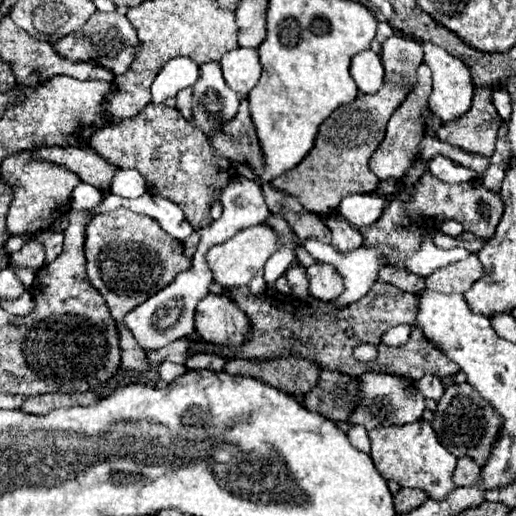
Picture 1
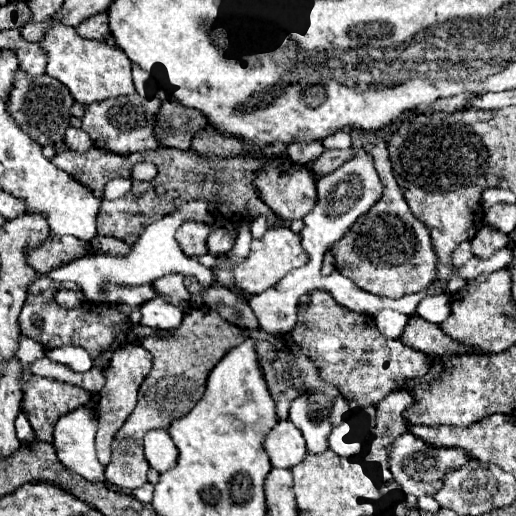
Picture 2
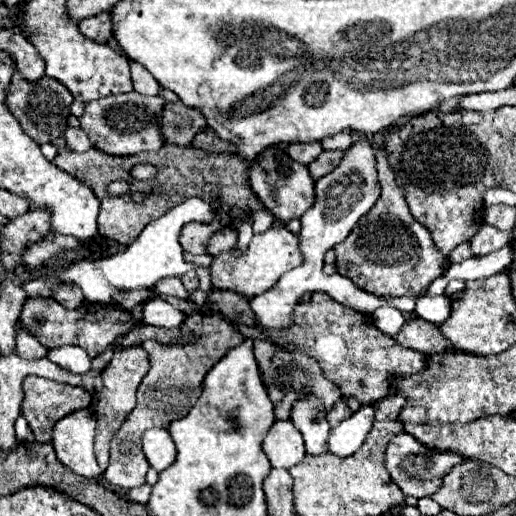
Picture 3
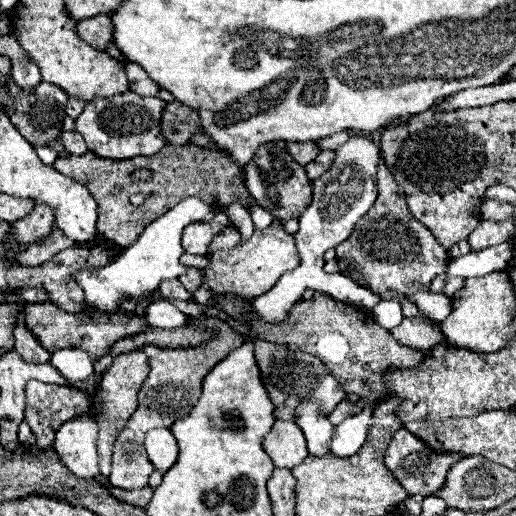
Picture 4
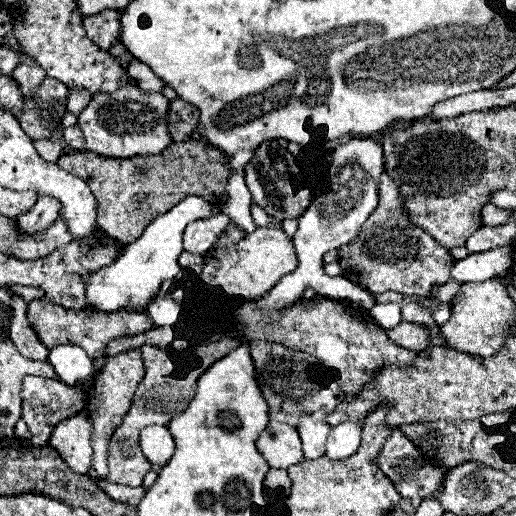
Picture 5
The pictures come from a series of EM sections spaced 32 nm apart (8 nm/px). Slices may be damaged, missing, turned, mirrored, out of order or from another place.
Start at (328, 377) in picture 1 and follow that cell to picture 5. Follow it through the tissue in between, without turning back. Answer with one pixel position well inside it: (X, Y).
(182, 117)

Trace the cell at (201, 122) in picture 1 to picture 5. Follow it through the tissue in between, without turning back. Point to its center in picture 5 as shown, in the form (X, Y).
(313, 434)

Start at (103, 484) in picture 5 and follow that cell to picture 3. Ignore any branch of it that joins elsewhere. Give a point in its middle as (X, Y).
(141, 495)

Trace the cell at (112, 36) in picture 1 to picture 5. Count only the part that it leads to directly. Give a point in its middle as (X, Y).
(415, 479)

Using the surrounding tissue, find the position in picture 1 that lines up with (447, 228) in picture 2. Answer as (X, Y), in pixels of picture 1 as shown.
(68, 276)

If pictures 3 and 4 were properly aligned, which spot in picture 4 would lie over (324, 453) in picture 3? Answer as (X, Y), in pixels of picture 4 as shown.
(328, 452)

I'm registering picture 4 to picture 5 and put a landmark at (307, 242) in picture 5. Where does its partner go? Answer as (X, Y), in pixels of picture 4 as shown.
(307, 241)

